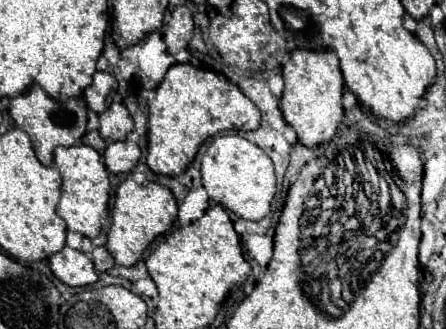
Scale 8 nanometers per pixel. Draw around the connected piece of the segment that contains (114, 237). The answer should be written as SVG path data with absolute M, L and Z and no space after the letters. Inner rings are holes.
M132 178L120 182L116 186L116 194L111 207L112 224L108 228L108 234L106 234L106 248L110 250L110 254L114 256L114 260L122 266L132 266L136 260L142 260L147 248L150 244L160 235L168 232L172 224L177 220L178 215L178 202L176 198L172 196L172 192L162 186L162 184L156 184L156 182L136 182Z

